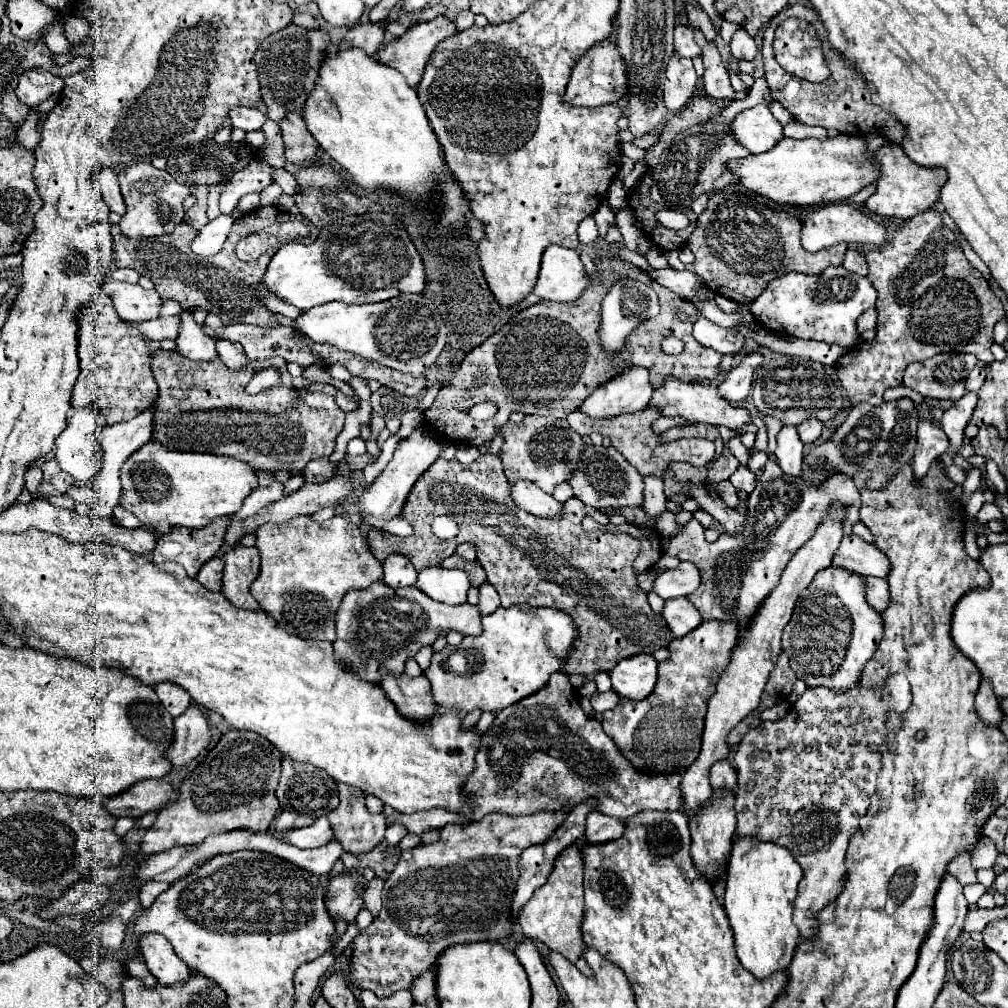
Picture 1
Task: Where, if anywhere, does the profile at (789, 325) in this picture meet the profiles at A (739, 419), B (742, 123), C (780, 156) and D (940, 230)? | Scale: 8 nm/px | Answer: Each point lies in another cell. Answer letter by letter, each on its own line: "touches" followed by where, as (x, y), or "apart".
A: apart
B: apart
C: apart
D: touches (874, 289)

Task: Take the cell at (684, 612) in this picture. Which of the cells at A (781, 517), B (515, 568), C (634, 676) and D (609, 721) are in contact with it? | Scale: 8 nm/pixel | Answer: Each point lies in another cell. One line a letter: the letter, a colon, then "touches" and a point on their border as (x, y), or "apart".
A: touches (695, 607)
B: touches (667, 625)
C: apart
D: touches (691, 631)

